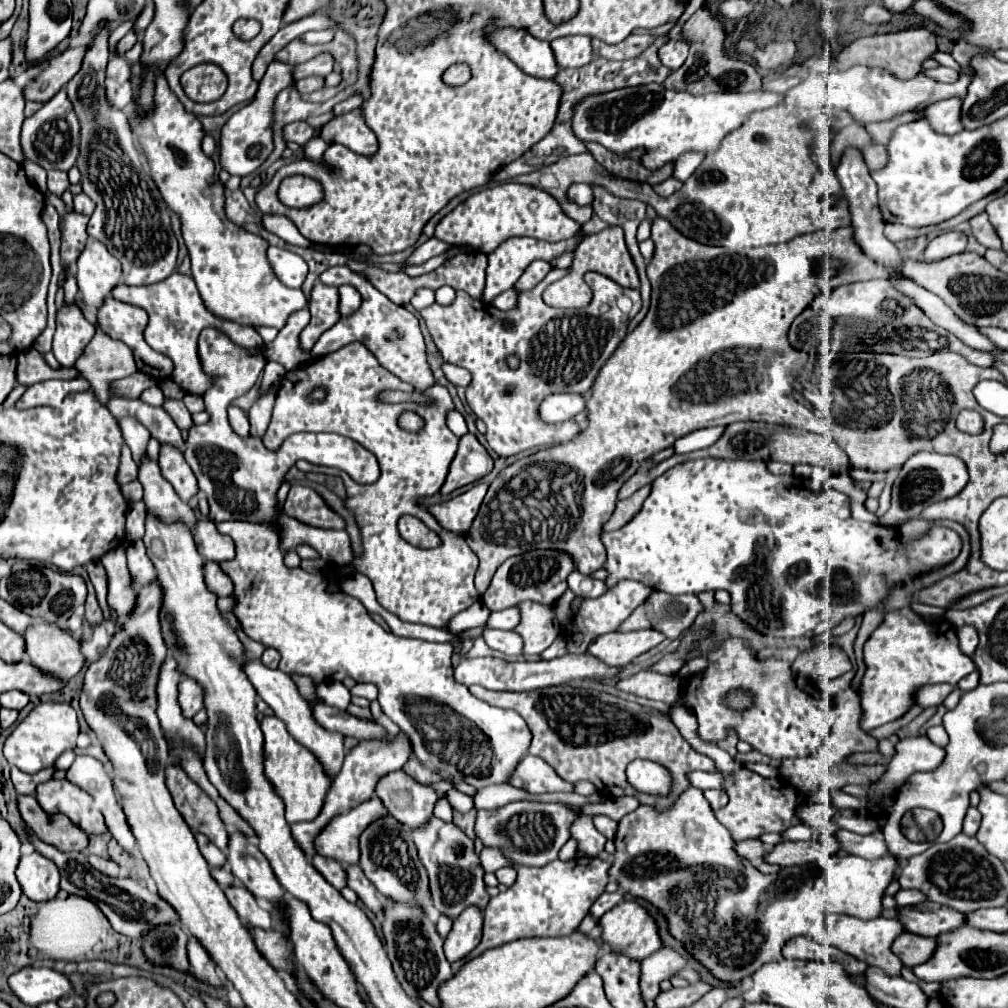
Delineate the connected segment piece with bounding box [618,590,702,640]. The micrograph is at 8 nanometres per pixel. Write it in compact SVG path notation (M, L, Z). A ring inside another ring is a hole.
M652 592L644 604L640 604L626 622L620 624L618 632L634 632L654 628L666 634L666 638L678 638L686 628L690 628L702 610L694 594L672 596L666 592Z

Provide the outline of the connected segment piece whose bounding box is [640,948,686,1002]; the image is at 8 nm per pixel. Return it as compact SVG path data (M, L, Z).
M660 948L658 952L650 954L640 962L640 990L644 1002L652 1002L656 994L660 992L660 980L670 978L676 970L684 968L686 960L670 950L670 948Z

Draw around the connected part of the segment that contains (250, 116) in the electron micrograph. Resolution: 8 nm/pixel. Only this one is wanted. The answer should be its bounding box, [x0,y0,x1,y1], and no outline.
[220,62,292,176]

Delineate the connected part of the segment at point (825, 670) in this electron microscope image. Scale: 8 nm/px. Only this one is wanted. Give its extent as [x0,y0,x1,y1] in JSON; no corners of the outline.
[792,644,852,680]

